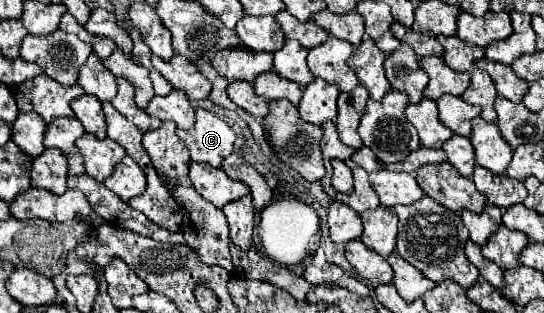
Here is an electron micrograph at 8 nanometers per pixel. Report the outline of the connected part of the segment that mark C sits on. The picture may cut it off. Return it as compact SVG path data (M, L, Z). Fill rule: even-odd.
M195 111L195 127L189 131L177 129L181 141L187 143L191 151L191 161L207 163L211 167L221 167L223 159L231 155L235 133L233 129L211 111Z

